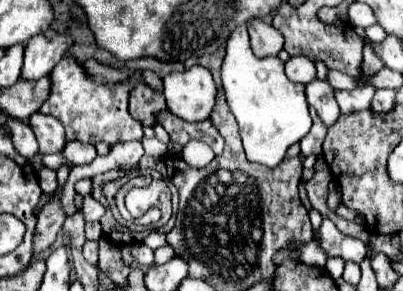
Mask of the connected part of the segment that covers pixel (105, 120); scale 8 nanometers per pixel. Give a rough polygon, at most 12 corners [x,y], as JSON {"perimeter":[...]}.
{"perimeter":[[65,55],[49,73],[39,113],[57,117],[67,141],[139,141],[127,111],[131,81],[87,79]]}

